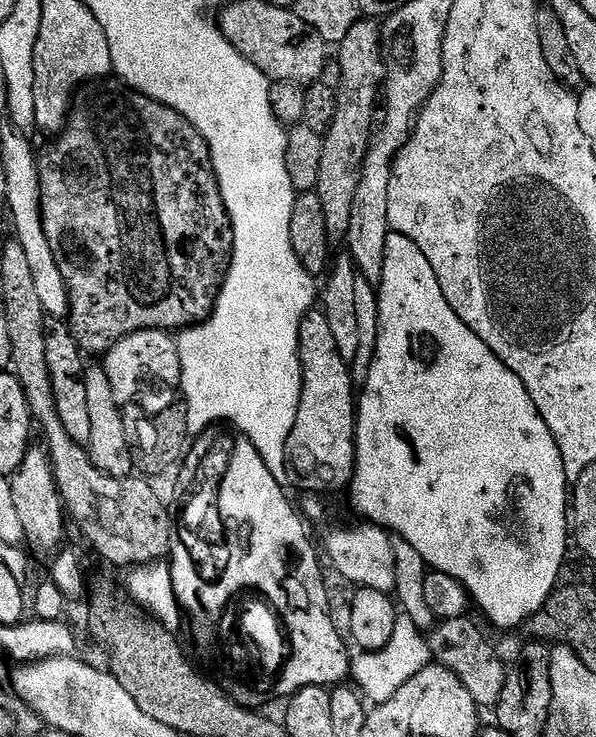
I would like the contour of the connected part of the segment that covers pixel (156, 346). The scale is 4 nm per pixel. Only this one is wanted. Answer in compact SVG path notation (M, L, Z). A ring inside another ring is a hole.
M143 328L141 332L122 338L108 349L102 367L106 370L106 378L110 378L110 390L114 390L114 398L122 406L139 402L147 407L149 413L155 414L177 403L181 395L180 345L173 333L163 332L160 328Z

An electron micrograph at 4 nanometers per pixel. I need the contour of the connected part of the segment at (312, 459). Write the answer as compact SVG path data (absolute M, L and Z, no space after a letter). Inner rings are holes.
M323 310L307 312L300 323L300 369L304 371L304 381L294 430L290 430L288 439L289 469L300 475L300 484L308 494L347 489L356 466L358 396L352 393L349 361L342 358Z

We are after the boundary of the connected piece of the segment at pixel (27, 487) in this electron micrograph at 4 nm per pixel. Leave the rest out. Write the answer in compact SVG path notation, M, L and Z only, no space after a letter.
M29 447L22 466L12 473L12 497L18 513L18 522L22 522L24 538L29 548L37 548L40 552L55 553L64 540L64 520L66 509L60 491L56 488L56 475L52 472L52 459L43 447Z

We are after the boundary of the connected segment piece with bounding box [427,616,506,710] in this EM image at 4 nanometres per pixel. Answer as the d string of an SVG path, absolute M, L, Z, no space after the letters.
M463 616L453 620L439 621L427 633L428 649L432 651L432 660L442 665L446 670L458 674L462 686L470 690L470 698L484 710L495 709L502 698L502 686L506 675L506 664L500 661L500 656L488 645L486 637L480 633L478 625L472 618Z

